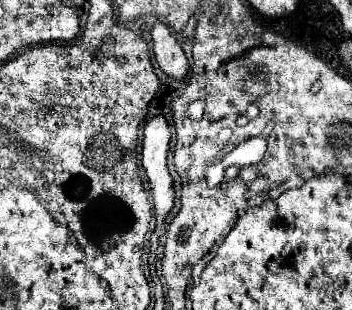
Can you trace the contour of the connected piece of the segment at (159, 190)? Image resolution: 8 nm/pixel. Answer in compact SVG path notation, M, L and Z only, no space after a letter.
M155 115L145 125L145 139L143 139L143 151L141 151L141 163L145 169L145 175L151 185L151 197L153 197L153 211L157 219L157 229L163 231L165 219L169 211L173 209L175 191L173 191L173 177L167 169L167 151L169 151L169 139L171 129L163 115Z

